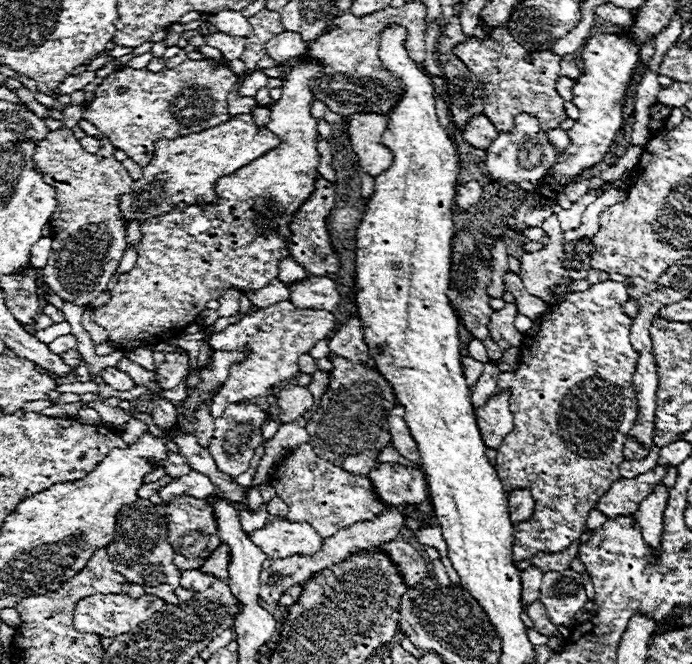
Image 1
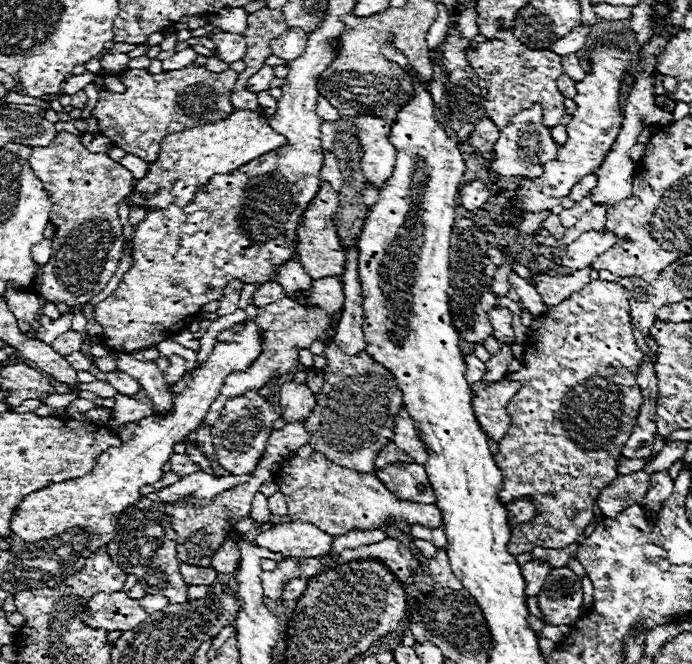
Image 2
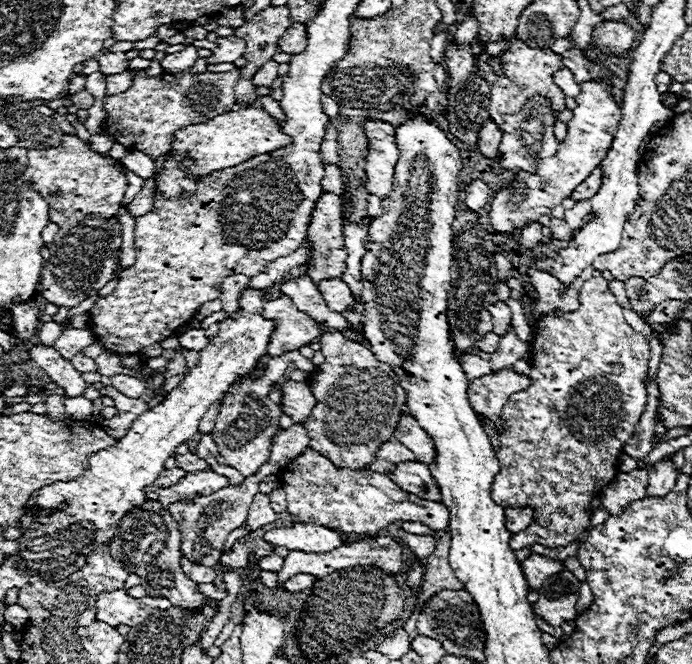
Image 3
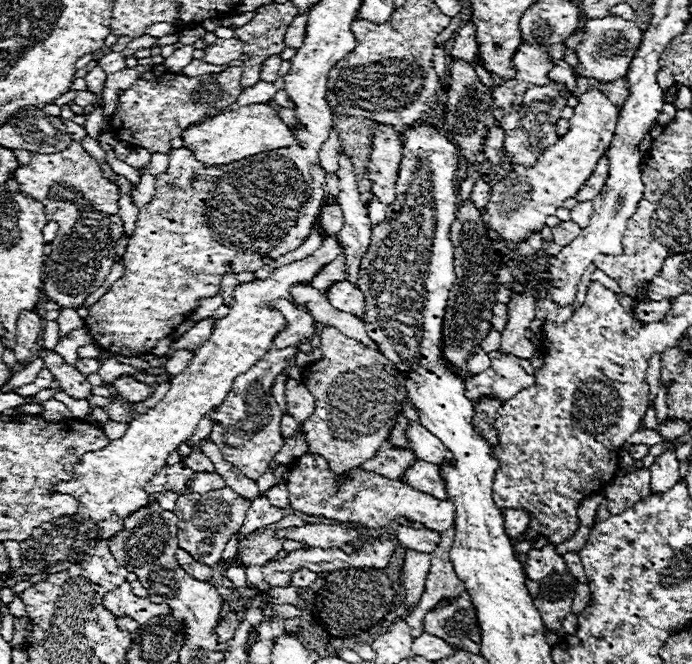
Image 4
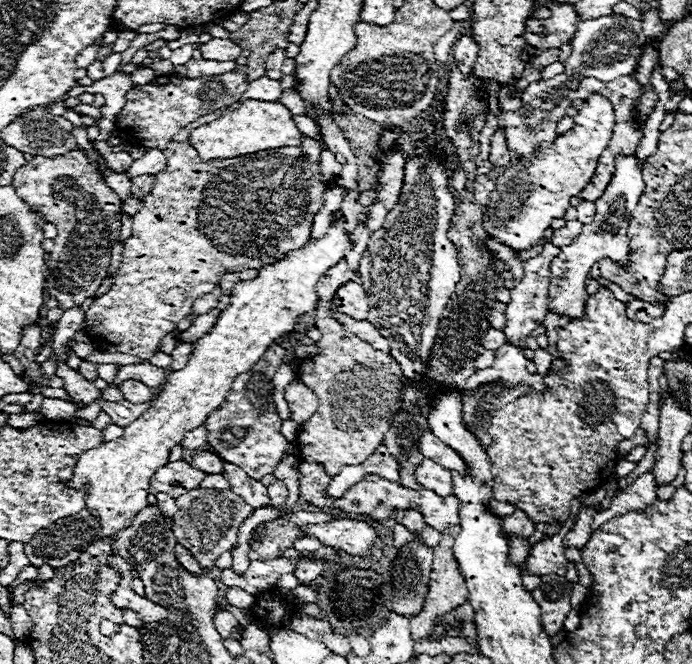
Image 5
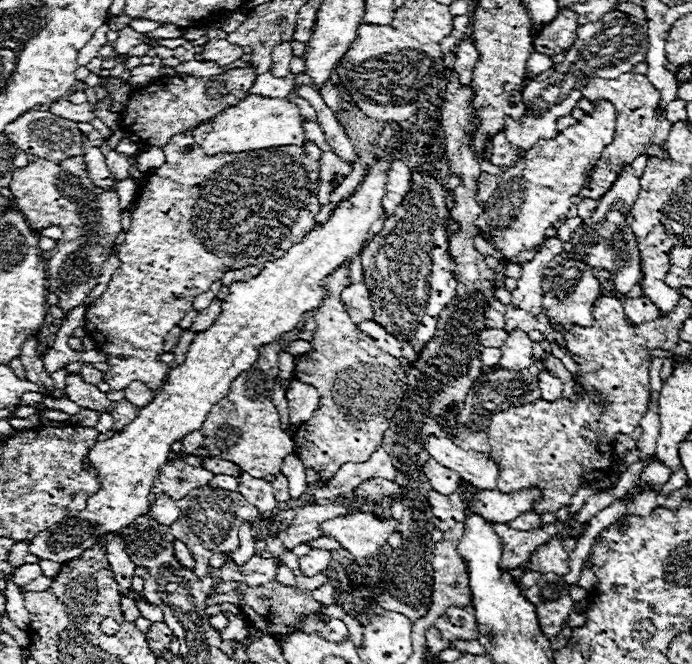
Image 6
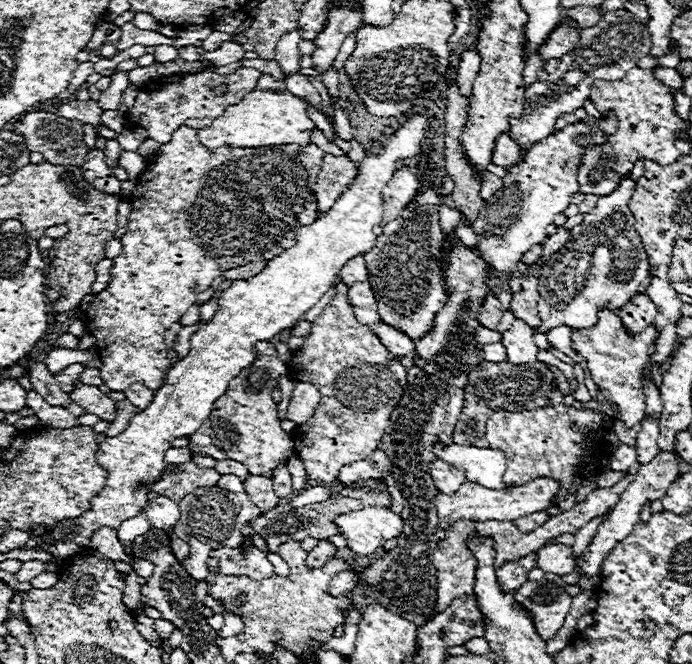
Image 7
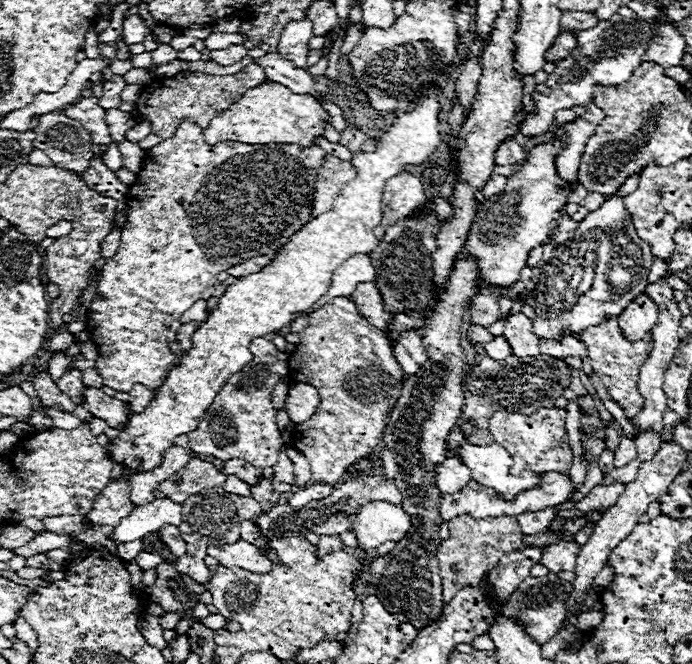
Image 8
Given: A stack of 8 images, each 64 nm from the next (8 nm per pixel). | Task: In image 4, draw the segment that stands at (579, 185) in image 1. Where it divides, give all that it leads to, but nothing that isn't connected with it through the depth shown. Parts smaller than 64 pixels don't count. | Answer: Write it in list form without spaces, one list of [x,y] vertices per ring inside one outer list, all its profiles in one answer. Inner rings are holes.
[[[604,154],[602,160],[598,162],[598,168],[594,168],[594,174],[590,176],[590,180],[586,180],[586,184],[582,186],[582,192],[578,192],[576,200],[578,202],[594,200],[602,192],[606,178],[608,178],[608,172],[610,172],[610,162],[608,162],[608,154]]]

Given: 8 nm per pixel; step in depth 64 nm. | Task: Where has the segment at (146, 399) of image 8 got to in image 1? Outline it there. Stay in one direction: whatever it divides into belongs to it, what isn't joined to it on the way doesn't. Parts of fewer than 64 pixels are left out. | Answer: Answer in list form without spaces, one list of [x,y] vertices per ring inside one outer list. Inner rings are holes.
[[[112,366],[104,368],[102,378],[108,386],[112,386],[114,390],[120,390],[120,392],[128,392],[128,390],[134,388],[134,380],[126,372],[122,372],[118,368],[112,368]]]

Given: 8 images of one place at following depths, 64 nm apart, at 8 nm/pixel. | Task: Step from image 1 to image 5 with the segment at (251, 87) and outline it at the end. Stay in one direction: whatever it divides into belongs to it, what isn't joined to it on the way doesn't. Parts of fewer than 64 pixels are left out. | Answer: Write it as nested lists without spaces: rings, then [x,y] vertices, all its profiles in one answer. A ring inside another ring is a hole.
[[[278,48],[274,50],[270,56],[268,56],[268,62],[266,62],[266,76],[272,78],[272,80],[278,80],[282,78],[282,64],[286,60],[286,50],[284,48]]]

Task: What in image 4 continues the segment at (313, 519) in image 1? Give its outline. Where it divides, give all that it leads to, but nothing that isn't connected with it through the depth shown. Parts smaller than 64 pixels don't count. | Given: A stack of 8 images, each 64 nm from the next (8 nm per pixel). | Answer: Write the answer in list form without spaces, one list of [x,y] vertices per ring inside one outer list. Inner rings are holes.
[[[304,454],[292,464],[290,472],[290,506],[296,508],[302,514],[310,516],[324,516],[328,520],[336,522],[350,522],[364,528],[382,528],[390,524],[396,516],[412,518],[420,524],[424,524],[430,530],[442,532],[454,526],[456,520],[456,508],[450,500],[438,500],[434,496],[428,496],[426,492],[418,492],[412,486],[400,482],[400,480],[388,480],[374,472],[352,472],[352,480],[338,486],[336,474],[330,472],[328,462],[320,456]]]

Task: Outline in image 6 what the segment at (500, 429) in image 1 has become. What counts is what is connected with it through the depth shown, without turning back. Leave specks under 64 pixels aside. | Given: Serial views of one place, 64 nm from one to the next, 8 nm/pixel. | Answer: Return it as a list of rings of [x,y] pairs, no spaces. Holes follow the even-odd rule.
[[[520,328],[512,330],[500,348],[502,348],[502,360],[500,360],[498,366],[494,366],[494,368],[522,370],[522,368],[534,364],[532,340],[530,340],[528,334],[526,334],[524,330],[520,330]],[[540,375],[539,380],[542,398],[544,398],[544,400],[554,402],[554,400],[560,400],[560,398],[562,398],[564,384],[562,384],[558,378],[551,375]]]

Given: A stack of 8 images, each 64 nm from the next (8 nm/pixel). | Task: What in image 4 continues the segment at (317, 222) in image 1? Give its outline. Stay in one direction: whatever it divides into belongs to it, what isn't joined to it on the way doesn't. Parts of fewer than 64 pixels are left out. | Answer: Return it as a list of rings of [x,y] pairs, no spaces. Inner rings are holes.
[[[338,204],[322,206],[320,222],[322,222],[322,228],[324,228],[326,236],[330,236],[330,234],[338,234],[338,230],[340,230],[342,224],[344,224],[344,218],[342,218],[342,210],[340,210],[340,206],[338,206]],[[344,254],[338,256],[338,260],[330,262],[326,268],[322,268],[322,272],[314,278],[314,288],[320,292],[320,294],[328,294],[330,286],[336,284],[336,282],[342,282],[342,280],[348,280],[350,274],[346,270],[346,264],[344,264]]]

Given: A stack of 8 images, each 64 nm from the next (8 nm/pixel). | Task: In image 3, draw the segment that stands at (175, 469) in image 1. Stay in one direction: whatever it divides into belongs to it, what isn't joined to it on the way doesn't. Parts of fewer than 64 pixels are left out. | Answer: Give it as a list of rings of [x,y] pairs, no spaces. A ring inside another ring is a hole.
[[[188,452],[188,454],[176,454],[176,464],[186,470],[186,472],[196,472],[196,470],[202,470],[202,468],[210,468],[210,464],[202,458],[198,458],[196,454]]]

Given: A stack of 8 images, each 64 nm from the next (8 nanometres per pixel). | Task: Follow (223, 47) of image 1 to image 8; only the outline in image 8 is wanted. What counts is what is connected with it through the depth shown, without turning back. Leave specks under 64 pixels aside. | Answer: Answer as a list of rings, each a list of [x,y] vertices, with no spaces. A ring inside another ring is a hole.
[[[232,44],[228,48],[210,52],[210,60],[214,60],[220,66],[232,66],[232,64],[240,62],[244,56],[248,56],[248,48],[242,44]]]

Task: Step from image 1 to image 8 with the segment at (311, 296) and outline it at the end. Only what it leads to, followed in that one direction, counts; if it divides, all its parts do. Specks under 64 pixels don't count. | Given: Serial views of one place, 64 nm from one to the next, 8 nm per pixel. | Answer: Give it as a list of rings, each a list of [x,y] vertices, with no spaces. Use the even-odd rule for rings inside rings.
[[[362,282],[358,284],[356,292],[350,294],[350,300],[354,300],[354,304],[358,304],[358,312],[368,318],[374,326],[386,330],[392,316],[390,312],[384,310],[384,302],[382,302],[382,294],[376,288],[374,282]]]

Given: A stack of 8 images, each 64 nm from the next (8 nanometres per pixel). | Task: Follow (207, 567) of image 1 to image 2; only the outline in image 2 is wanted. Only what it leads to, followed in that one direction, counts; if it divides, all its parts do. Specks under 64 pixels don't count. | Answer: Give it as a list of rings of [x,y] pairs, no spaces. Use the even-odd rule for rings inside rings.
[[[226,540],[226,544],[218,550],[218,556],[214,556],[212,560],[212,568],[216,572],[222,572],[222,574],[232,574],[236,570],[236,566],[240,564],[240,550],[238,550],[238,544],[232,542],[232,540]]]

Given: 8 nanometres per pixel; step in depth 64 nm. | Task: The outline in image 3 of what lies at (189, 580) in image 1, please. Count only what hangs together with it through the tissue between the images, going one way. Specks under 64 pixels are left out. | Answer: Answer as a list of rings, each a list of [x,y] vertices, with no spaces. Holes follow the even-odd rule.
[[[180,556],[180,564],[182,564],[182,570],[186,572],[186,576],[190,576],[190,580],[194,580],[194,582],[198,582],[198,584],[214,582],[214,578],[216,578],[216,570],[214,570],[214,568],[208,568],[208,566],[190,562],[190,560],[186,560],[184,556]]]

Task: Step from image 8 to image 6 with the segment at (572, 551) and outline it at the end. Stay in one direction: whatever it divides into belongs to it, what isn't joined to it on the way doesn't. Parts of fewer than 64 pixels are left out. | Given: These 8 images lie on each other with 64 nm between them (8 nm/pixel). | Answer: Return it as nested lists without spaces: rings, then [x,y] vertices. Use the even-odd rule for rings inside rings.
[[[556,536],[554,540],[542,544],[542,548],[534,550],[534,554],[530,556],[530,570],[564,576],[568,574],[568,562],[570,562],[570,556],[562,546],[562,536]]]

